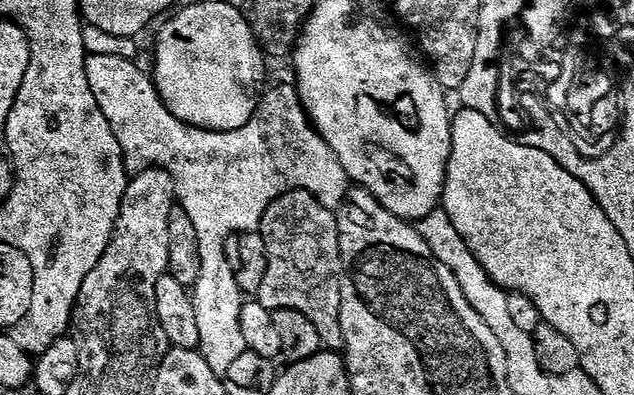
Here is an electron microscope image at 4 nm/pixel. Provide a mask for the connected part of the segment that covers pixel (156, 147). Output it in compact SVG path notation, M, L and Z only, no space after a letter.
M88 54L85 73L89 77L89 89L93 89L93 97L97 97L97 105L105 121L109 121L113 137L117 137L117 145L121 145L123 163L128 172L136 173L151 168L167 171L172 178L178 206L185 209L189 221L193 221L193 229L197 229L199 276L191 291L199 334L197 350L209 369L223 377L229 365L233 365L233 361L237 361L237 357L241 357L241 353L247 350L240 329L245 296L233 277L233 269L229 269L227 264L225 245L228 237L242 231L258 231L265 209L269 209L277 197L290 191L307 191L317 197L321 205L338 212L347 198L349 180L333 149L329 149L327 142L315 130L314 123L307 118L294 86L279 87L268 95L266 92L256 102L255 112L245 125L241 125L241 129L207 131L204 127L190 127L173 117L173 113L169 113L169 109L160 101L159 90L155 88L152 76L148 72L146 75L138 65L134 59Z

